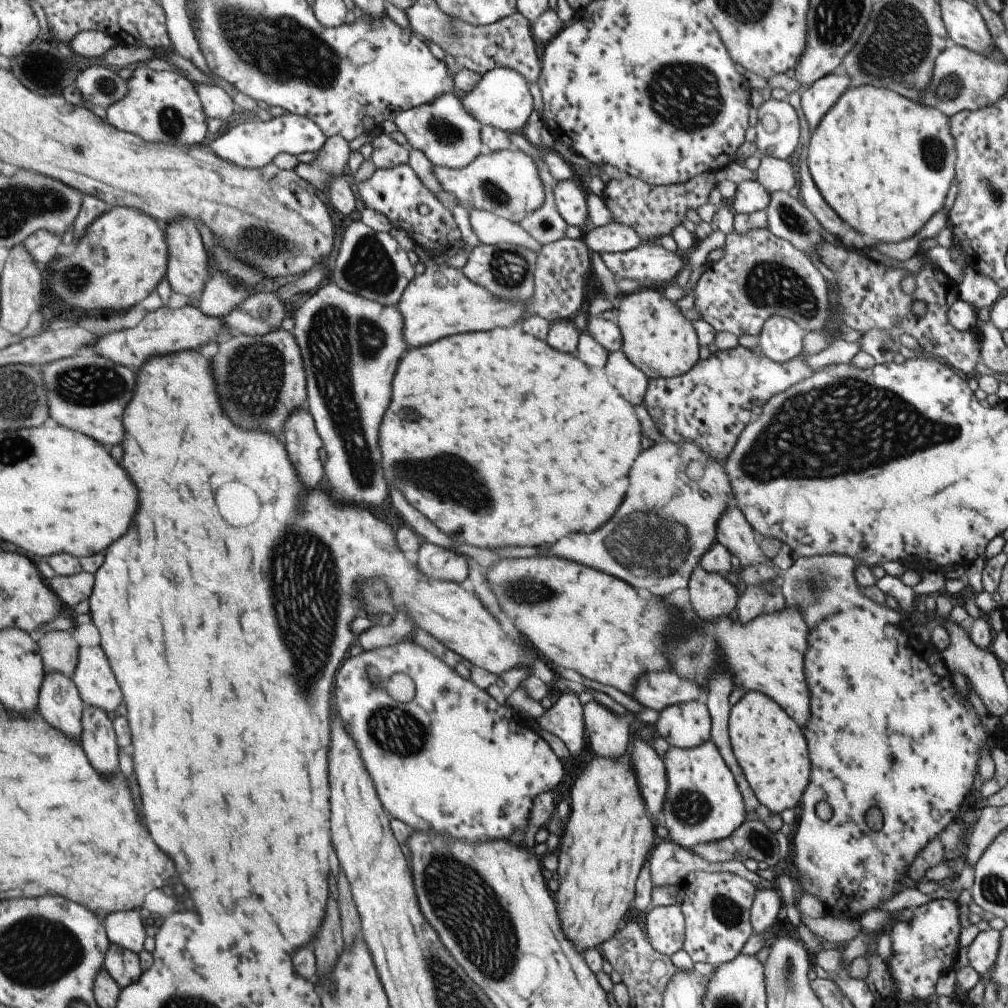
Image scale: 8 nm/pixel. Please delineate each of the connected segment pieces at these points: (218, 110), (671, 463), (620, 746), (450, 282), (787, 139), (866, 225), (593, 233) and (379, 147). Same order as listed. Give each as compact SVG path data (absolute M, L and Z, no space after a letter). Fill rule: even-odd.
M192 83L196 88L202 111L206 117L212 119L225 120L227 116L236 109L231 101L231 96L217 85L197 85Z
M663 438L635 458L629 468L625 498L609 522L591 534L563 538L537 556L553 555L578 562L661 599L677 588L685 588L699 557L716 540L717 519L733 504L724 460L714 461L696 443L672 443ZM691 462L703 464L699 478L685 474Z
M597 701L582 705L585 741L595 757L619 758L629 742L629 724L633 715L619 716Z
M415 244L413 248L418 256L418 262L424 266L423 273L414 276L403 289L396 307L402 316L402 333L406 342L406 348L417 348L434 343L441 337L454 335L457 333L470 333L473 331L488 331L494 328L509 328L509 326L519 325L526 312L527 300L525 301L506 301L494 297L486 288L476 285L470 281L461 270L449 267L445 264L436 264L428 259L425 250Z
M787 99L762 101L757 108L754 142L759 156L789 158L798 146L799 118Z
M871 85L849 87L820 118L815 128L811 130L805 159L809 174L823 200L833 209L833 212L837 214L842 222L856 233L859 233L866 243L899 242L911 238L932 214L943 207L945 193L954 177L956 150L954 138L950 133L949 121L950 117L946 117L940 110L915 103L892 90Z
M617 221L600 227L588 225L583 230L582 239L590 252L598 254L620 253L642 243L633 228Z
M379 131L372 140L370 159L377 169L390 169L408 161L408 149Z

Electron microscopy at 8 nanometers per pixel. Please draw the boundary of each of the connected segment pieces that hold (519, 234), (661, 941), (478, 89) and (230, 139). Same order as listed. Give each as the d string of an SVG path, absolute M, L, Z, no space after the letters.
M474 209L469 210L468 220L473 234L480 243L486 245L509 243L527 247L535 252L541 248L541 245L521 228L519 222L512 223L510 220L501 219L493 213L475 211Z
M677 904L650 907L643 926L653 950L669 957L682 948L684 918Z
M495 67L483 73L471 91L460 95L463 110L481 126L489 125L508 133L521 133L533 110L526 80L514 70Z
M283 113L270 120L253 120L233 126L219 137L215 137L205 145L207 150L217 155L217 158L233 163L246 169L258 169L271 163L271 159L279 152L299 154L300 152L316 152L321 148L326 138L322 136L319 127L306 116Z

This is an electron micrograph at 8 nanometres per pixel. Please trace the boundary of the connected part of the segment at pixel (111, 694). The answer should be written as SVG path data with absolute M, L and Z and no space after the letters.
M100 645L78 647L77 662L71 677L83 704L105 712L113 712L121 704L119 686Z

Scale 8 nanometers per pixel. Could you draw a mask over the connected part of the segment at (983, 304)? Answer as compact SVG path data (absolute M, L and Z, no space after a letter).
M971 265L964 269L964 277L962 281L957 284L958 299L965 301L976 309L988 308L1003 294L1003 291L984 274L978 273Z

